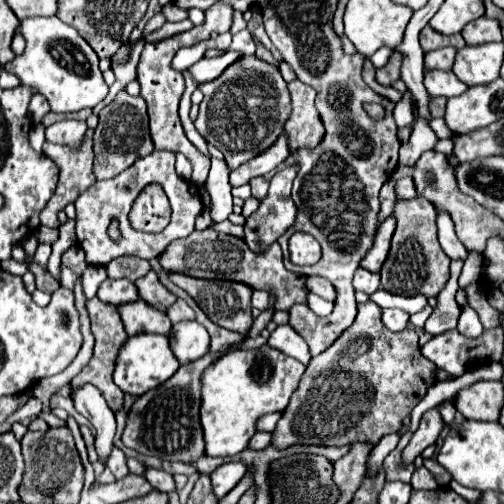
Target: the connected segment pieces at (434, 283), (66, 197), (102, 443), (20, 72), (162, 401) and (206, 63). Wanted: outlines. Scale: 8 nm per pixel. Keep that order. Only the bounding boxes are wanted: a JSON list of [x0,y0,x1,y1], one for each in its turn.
[[380,196,450,298],[40,130,96,228],[70,384,116,462],[4,18,108,112],[122,352,220,462],[190,52,242,84]]

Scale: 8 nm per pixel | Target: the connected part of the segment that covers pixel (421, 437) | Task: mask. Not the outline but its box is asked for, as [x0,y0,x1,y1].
[402,406,444,466]

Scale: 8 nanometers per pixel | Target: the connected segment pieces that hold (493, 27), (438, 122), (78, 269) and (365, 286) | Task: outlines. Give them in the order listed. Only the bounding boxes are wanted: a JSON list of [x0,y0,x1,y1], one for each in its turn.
[[462,18,502,46],[430,118,452,138],[62,246,86,276],[354,268,380,294]]

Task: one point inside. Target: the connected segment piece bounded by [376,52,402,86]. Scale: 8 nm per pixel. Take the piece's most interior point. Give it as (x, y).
(390, 72)

